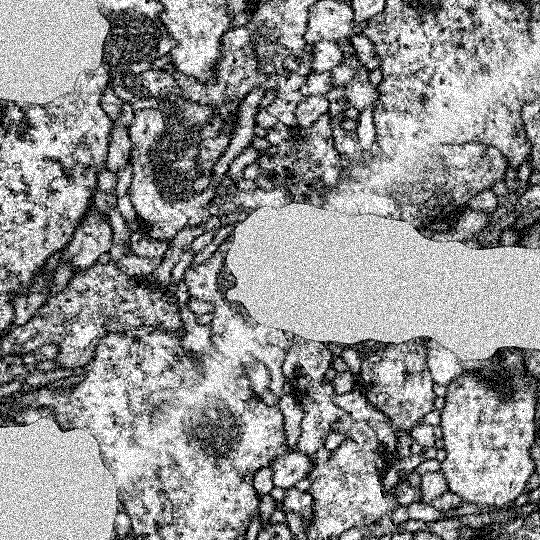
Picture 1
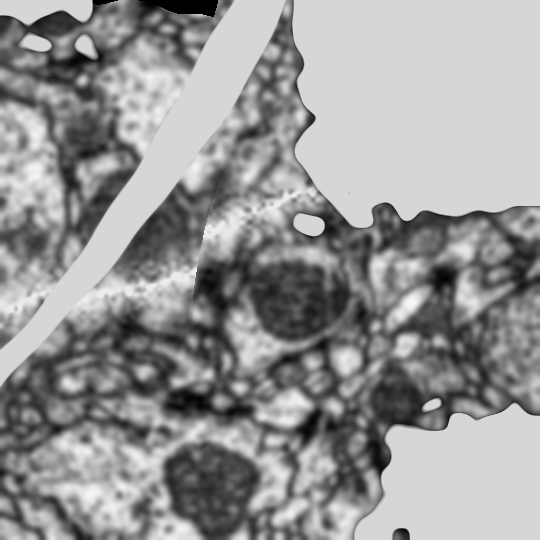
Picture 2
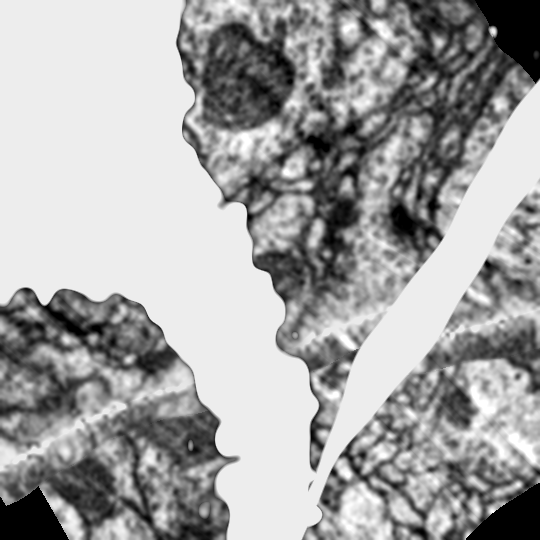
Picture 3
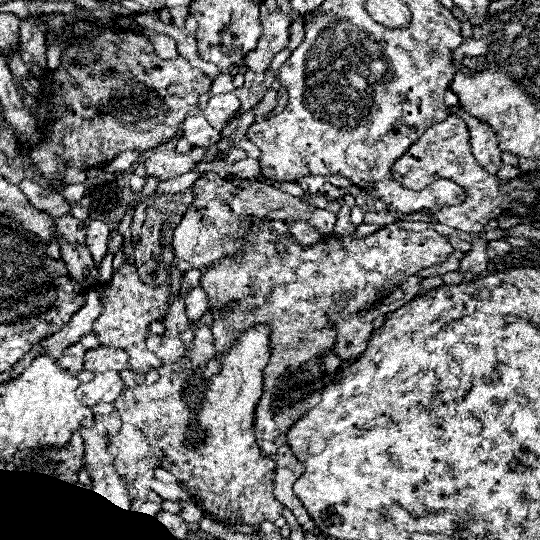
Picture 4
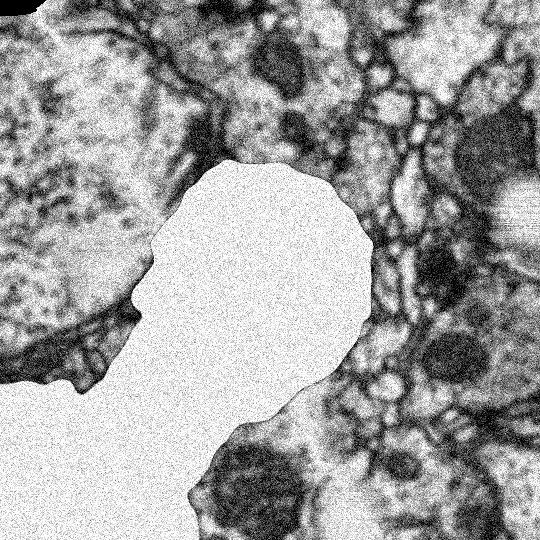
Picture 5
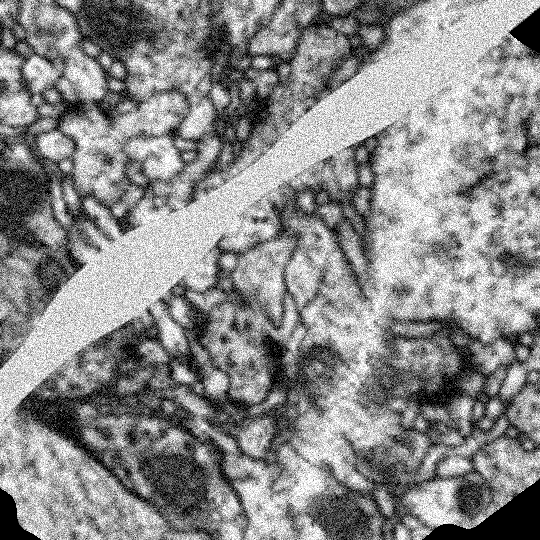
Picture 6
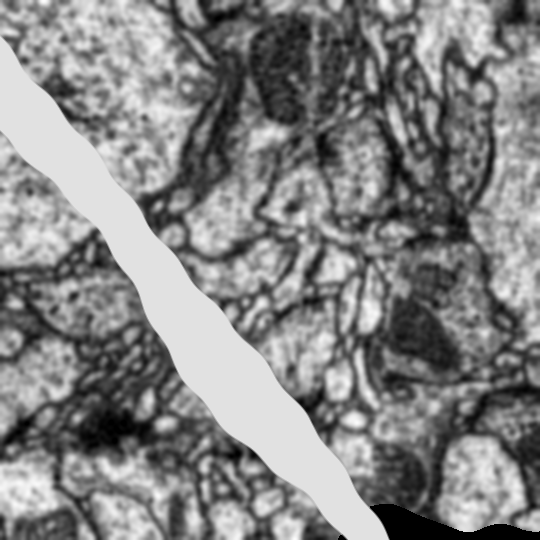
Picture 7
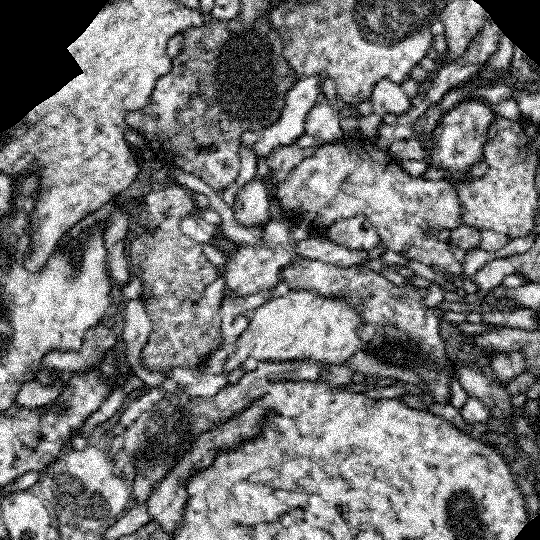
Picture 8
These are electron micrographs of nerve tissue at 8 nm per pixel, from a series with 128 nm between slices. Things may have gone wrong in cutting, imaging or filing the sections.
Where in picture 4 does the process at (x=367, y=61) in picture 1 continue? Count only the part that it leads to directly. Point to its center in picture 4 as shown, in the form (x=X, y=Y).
(x=72, y=360)

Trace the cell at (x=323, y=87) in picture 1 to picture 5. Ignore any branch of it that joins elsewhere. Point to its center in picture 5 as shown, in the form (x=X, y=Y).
(x=380, y=75)

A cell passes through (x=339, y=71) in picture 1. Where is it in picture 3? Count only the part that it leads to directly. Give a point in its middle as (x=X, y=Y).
(x=399, y=509)

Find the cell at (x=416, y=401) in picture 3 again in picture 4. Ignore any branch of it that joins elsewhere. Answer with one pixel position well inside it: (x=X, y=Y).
(x=203, y=344)

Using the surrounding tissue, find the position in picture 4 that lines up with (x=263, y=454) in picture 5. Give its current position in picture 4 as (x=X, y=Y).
(x=318, y=101)

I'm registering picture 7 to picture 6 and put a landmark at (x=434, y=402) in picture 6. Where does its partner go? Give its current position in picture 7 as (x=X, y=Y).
(x=233, y=0)

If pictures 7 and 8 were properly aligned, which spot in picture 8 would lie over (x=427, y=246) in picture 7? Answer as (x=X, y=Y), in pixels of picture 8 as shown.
(x=175, y=154)

